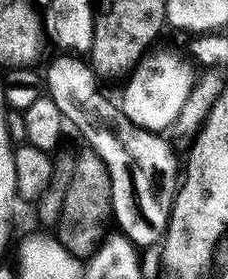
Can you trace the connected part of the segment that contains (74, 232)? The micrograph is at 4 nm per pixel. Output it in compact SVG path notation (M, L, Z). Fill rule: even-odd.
M91 149L79 152L74 161L74 177L67 186L66 199L62 204L61 219L54 230L55 238L59 239L67 251L76 259L87 261L100 247L104 239L107 225L110 225L112 213L112 190L110 189L110 173L106 169L106 161L98 157Z

